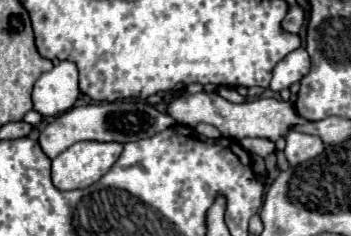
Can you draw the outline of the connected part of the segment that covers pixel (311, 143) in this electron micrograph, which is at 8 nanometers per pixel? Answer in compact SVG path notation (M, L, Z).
M290 131L286 137L286 159L290 161L290 165L300 165L316 155L320 155L324 151L324 143L318 135L310 135L310 133L298 133L298 131Z

